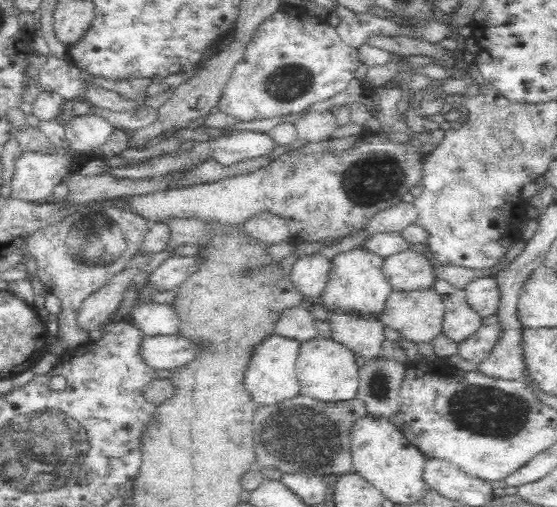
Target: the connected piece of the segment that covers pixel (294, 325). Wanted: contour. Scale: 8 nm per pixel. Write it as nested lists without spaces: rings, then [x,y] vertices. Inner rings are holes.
[[[305,302],[281,309],[276,315],[274,333],[298,341],[314,339],[318,336],[318,332],[316,320],[310,314],[310,308],[310,304]]]

